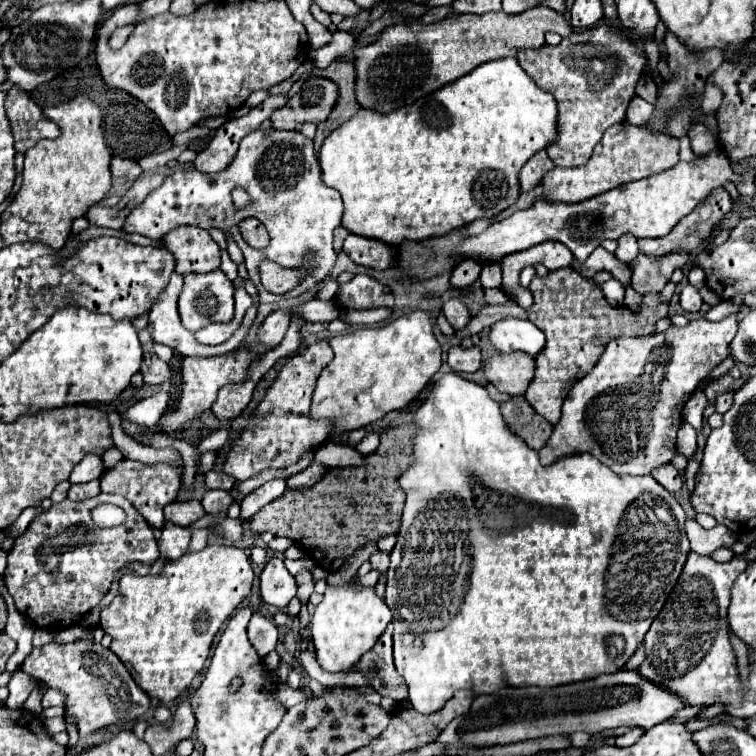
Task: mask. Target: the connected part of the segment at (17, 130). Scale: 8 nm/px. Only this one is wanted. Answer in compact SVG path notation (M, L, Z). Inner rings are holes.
M13 86L7 92L5 110L11 124L11 132L15 136L15 150L21 154L33 148L37 140L57 138L61 134L59 126L55 126L53 120L47 120L43 116L43 110L19 86Z

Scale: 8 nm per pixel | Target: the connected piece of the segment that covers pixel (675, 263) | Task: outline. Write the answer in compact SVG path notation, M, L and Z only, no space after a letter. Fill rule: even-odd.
M685 252L663 256L663 258L651 258L639 254L635 262L631 262L633 278L631 286L639 294L649 294L649 292L661 292L663 286L671 280L671 274L677 268L683 268L687 264L689 256Z

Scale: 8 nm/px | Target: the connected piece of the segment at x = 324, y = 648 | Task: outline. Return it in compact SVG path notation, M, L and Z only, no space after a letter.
M327 586L323 602L315 608L309 624L309 636L315 644L317 662L327 672L345 672L355 666L365 652L369 652L385 626L391 622L391 610L373 588Z

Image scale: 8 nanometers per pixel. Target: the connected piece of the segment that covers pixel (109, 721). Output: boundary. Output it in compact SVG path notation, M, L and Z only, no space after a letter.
M81 638L71 644L49 642L35 648L21 664L21 670L31 674L37 682L43 682L47 688L65 694L65 718L77 726L81 738L103 728L133 724L149 710L149 696L133 682L121 660L91 638Z

